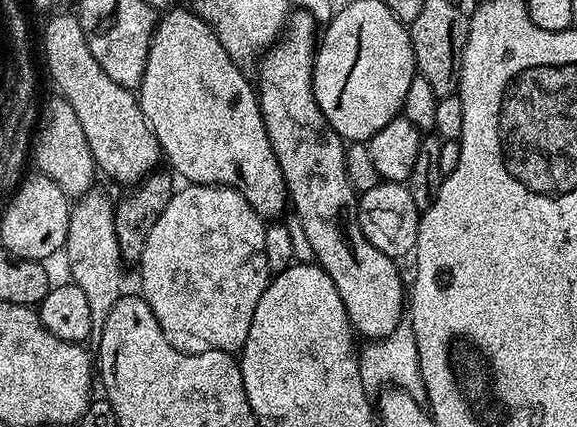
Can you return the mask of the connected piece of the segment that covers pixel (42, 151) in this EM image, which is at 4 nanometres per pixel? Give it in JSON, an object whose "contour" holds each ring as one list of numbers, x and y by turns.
{"contour":[[53,94,53,97,45,104,45,109,40,109,39,119,35,124,35,135,31,140,31,160,37,163,36,171,42,176,51,178,59,190,70,198,82,196,83,193,90,191,94,187,93,179,99,176,99,169,95,158,91,154,91,146,87,146,87,134,83,134,83,125,79,118,75,118,75,109,71,107,71,102,67,102,64,96]]}

